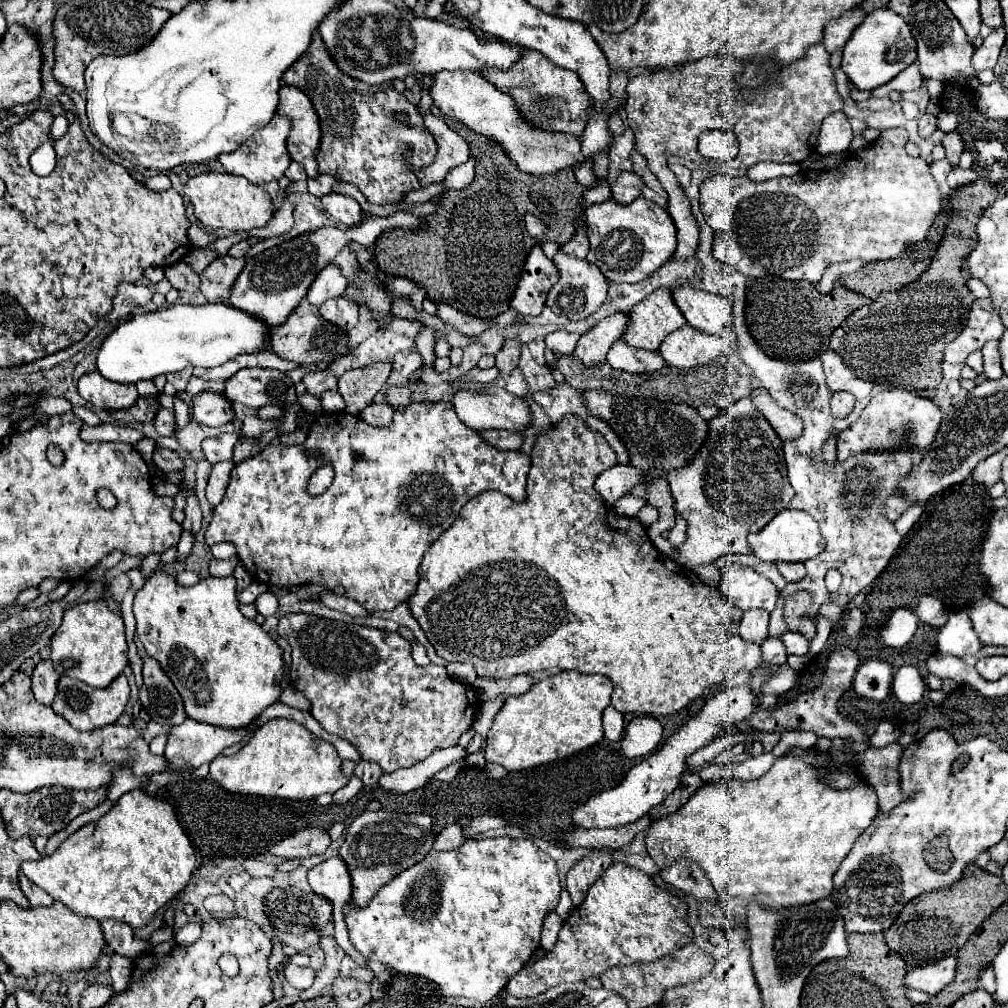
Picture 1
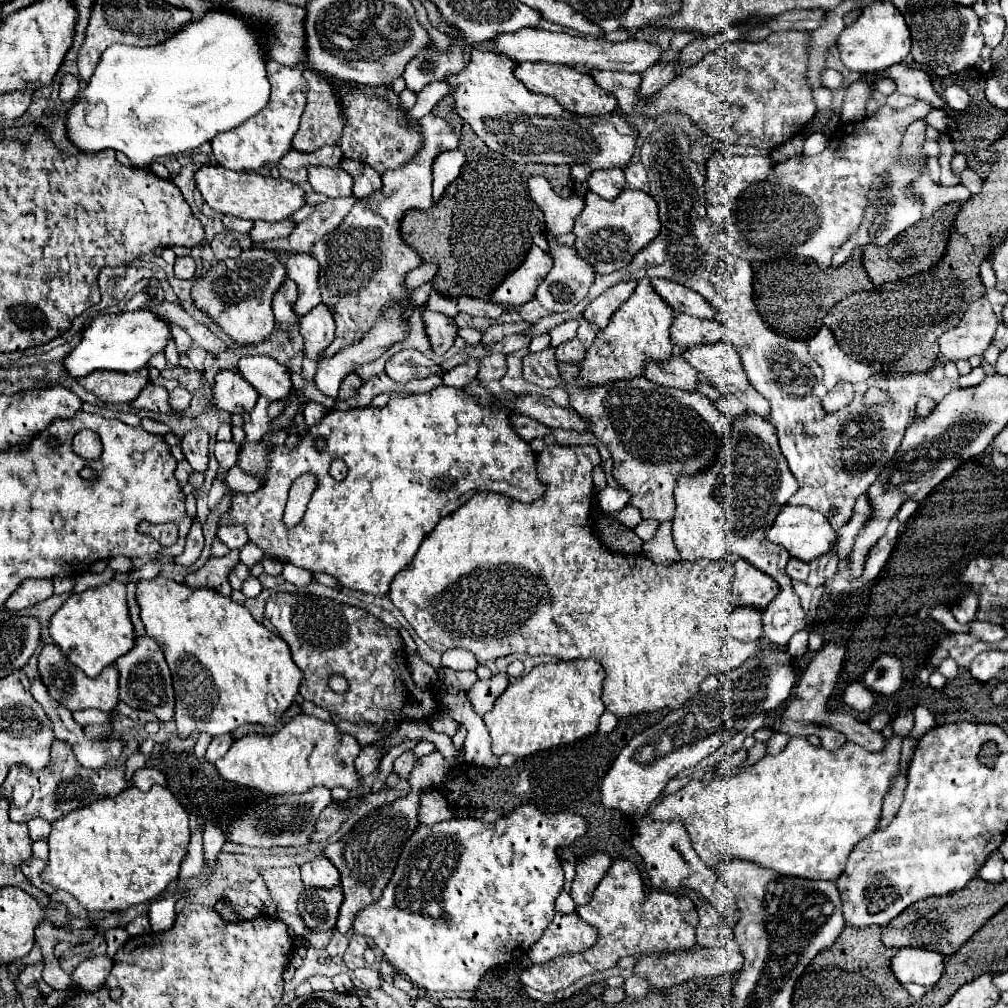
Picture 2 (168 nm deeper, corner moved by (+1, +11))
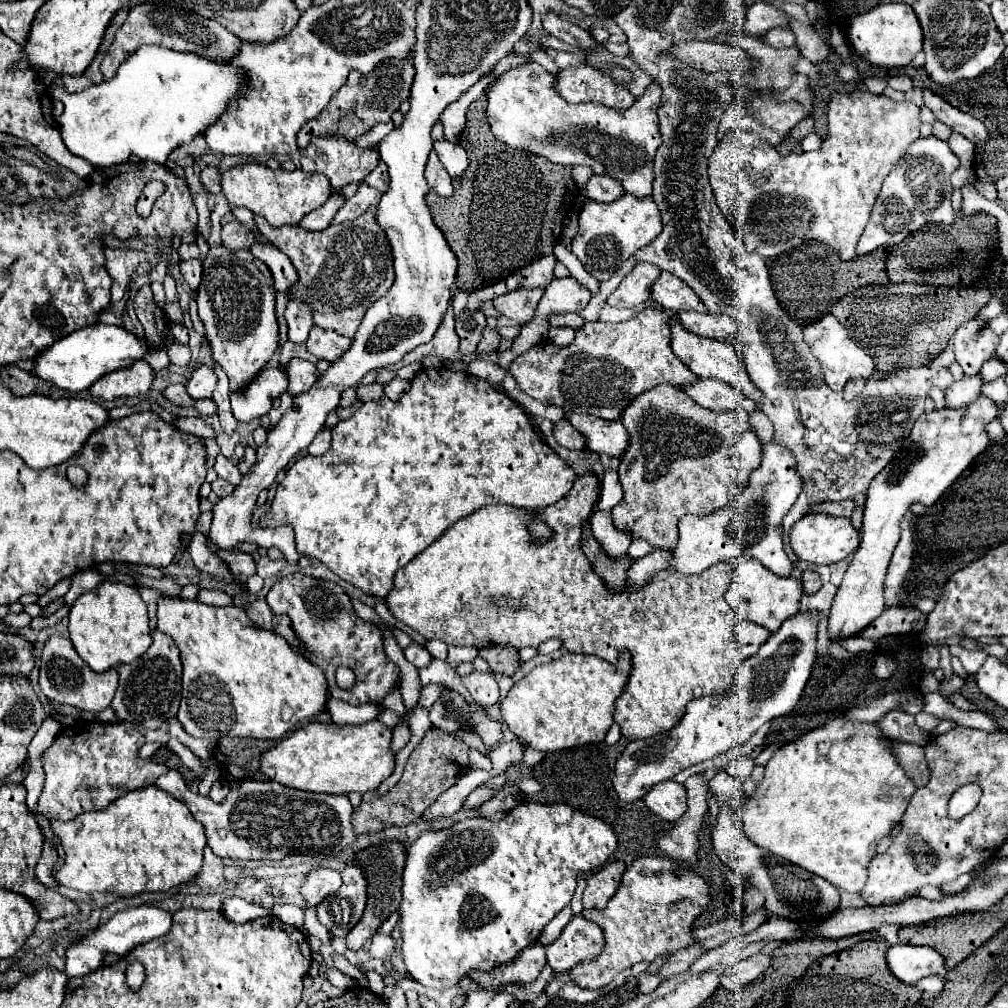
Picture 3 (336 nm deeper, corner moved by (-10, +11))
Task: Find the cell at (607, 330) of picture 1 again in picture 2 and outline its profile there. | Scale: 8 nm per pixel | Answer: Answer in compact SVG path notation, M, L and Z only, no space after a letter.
M619 282L605 290L601 296L597 296L587 308L585 308L585 318L587 322L597 324L599 328L605 328L609 324L609 318L615 314L615 310L629 298L629 294L635 290L637 282Z

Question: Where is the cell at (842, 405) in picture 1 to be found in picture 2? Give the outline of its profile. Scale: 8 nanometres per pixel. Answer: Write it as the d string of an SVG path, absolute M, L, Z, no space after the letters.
M839 382L823 399L823 407L831 412L847 406L853 399L854 388L850 382Z

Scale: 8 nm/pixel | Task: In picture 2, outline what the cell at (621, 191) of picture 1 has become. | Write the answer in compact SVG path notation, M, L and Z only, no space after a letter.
M621 168L597 170L587 178L587 190L599 194L605 200L613 200L625 188L625 172Z

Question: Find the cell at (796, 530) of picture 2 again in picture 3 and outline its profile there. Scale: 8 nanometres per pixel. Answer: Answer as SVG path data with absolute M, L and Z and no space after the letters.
M806 514L798 522L794 522L790 530L790 546L794 554L810 564L834 564L842 558L846 558L850 552L854 552L860 544L860 534L852 528L852 522L848 518L838 518L830 514Z

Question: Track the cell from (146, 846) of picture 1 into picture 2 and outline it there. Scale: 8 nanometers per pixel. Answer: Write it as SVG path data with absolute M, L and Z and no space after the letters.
M155 784L147 792L141 792L131 786L115 798L93 802L53 822L49 834L49 862L41 878L53 888L73 894L87 910L117 912L159 896L169 882L177 880L181 860L187 856L189 836L187 812L167 788Z

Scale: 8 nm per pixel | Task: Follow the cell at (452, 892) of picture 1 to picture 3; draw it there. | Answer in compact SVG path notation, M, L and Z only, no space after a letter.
M530 802L530 804L520 804L516 806L504 820L494 822L488 818L468 818L468 820L460 820L456 824L452 824L450 828L444 830L426 830L418 836L418 840L408 848L408 856L406 856L406 868L404 868L404 886L402 886L402 902L398 904L398 916L400 916L400 934L402 934L402 958L406 964L408 974L420 982L426 988L434 988L434 990L444 990L444 988L452 988L458 986L460 980L468 978L468 974L472 970L492 970L500 964L512 962L526 946L532 946L534 942L538 942L542 928L556 916L556 912L560 912L566 904L570 904L574 888L576 888L576 878L578 878L578 870L595 870L602 867L602 864L614 854L616 850L616 836L612 832L612 828L608 826L608 822L594 818L594 816L586 816L566 804L540 804L540 802Z

